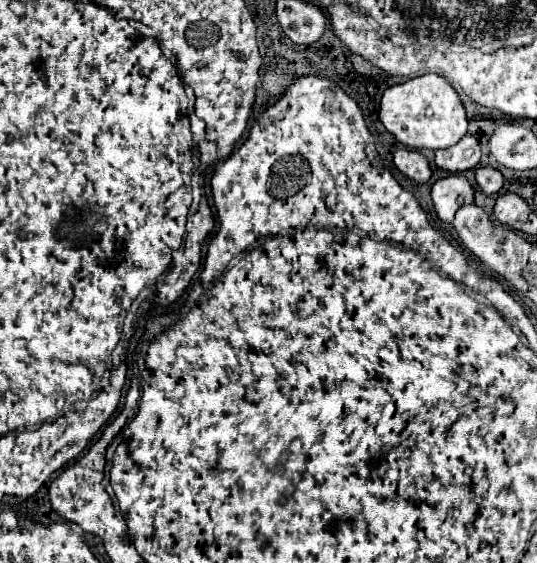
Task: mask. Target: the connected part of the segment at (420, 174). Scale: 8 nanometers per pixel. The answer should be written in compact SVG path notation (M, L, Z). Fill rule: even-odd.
M398 149L394 153L394 165L410 179L418 183L426 183L432 177L430 163L422 151L416 149Z

